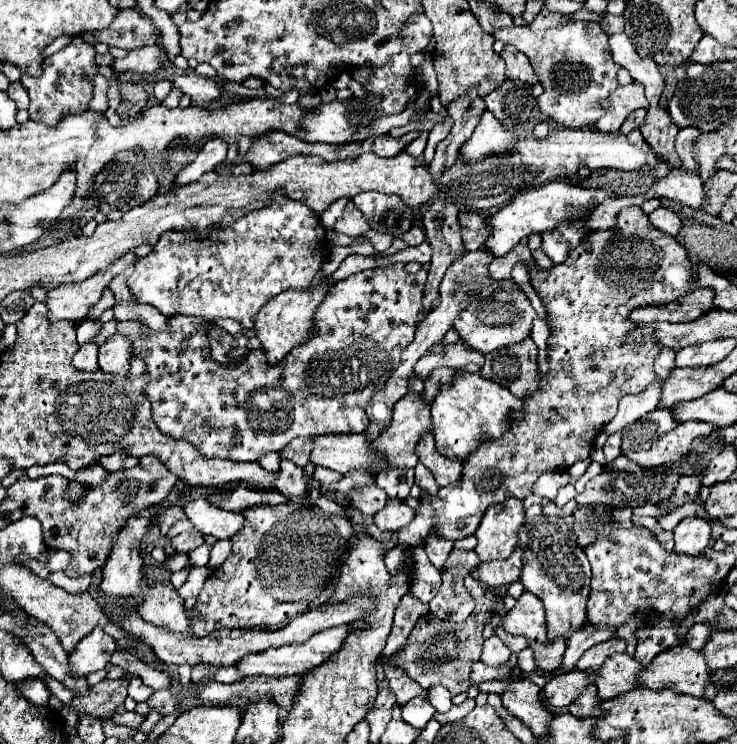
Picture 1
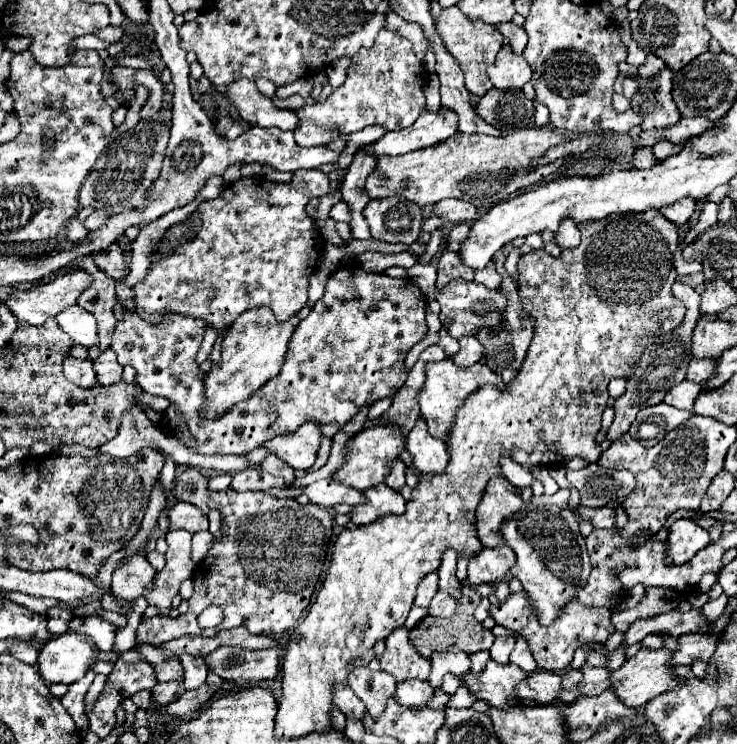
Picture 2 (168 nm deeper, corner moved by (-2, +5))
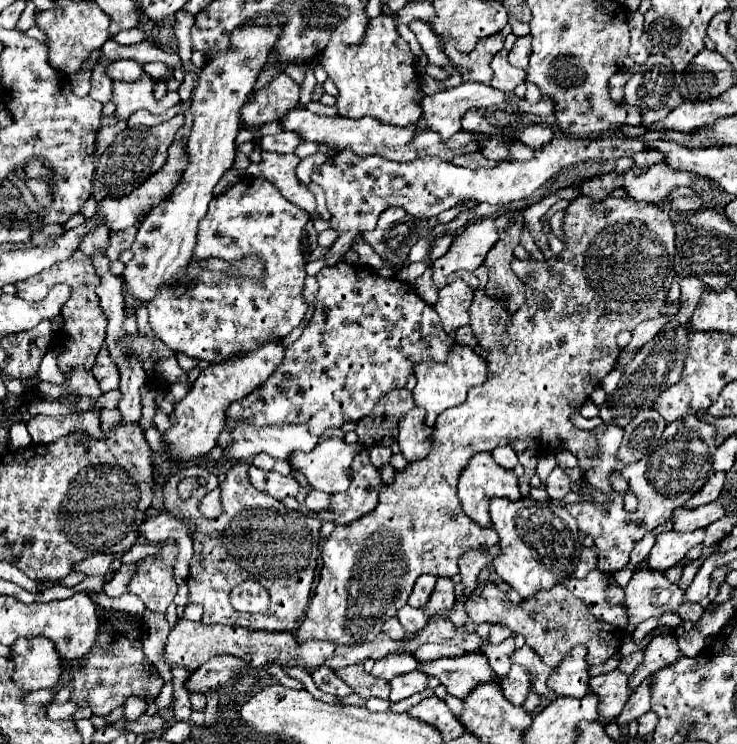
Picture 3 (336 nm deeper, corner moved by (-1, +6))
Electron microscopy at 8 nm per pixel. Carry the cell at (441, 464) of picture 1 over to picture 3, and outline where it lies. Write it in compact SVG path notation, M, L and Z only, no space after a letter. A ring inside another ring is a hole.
M414 407L398 423L400 429L398 445L408 461L424 459L432 449L432 429L424 425L424 419L426 419L426 411Z

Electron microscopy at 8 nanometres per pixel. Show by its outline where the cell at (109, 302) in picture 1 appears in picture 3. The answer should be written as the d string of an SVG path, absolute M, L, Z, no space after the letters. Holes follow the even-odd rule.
M74 251L66 261L54 263L50 269L42 271L40 275L34 275L26 281L18 281L16 289L18 289L18 297L24 297L26 301L40 301L46 297L46 293L52 289L54 283L64 283L64 281L72 287L72 295L66 301L66 305L62 307L62 315L68 321L58 335L60 341L56 341L56 337L54 337L54 345L62 347L62 353L58 357L58 367L66 375L72 367L92 369L94 359L106 339L106 317L102 317L102 307L98 305L98 295L96 295L98 275L92 265L92 259L88 255L84 255L82 251ZM64 335L66 335L66 345L64 345Z

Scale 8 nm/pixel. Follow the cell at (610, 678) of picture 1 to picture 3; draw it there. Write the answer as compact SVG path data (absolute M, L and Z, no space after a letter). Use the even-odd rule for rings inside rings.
M576 645L550 675L548 687L556 695L586 697L590 693L590 665L586 663L586 653L584 645Z

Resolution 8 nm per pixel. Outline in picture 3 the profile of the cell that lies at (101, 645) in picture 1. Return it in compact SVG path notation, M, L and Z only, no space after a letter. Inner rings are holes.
M44 637L16 641L12 645L12 657L16 665L12 679L26 691L54 689L64 673L62 655L54 649L54 643Z

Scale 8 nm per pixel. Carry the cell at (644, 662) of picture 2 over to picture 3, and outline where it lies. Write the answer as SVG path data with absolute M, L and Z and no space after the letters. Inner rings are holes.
M618 669L592 677L590 687L592 687L592 693L598 693L598 697L600 697L598 721L602 725L606 725L610 719L618 717L618 713L622 713L626 701L634 693L634 687L630 685L630 677Z

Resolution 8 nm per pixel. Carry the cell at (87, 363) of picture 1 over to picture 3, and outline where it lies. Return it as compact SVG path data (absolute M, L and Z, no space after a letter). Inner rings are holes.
M70 369L64 387L66 387L66 393L76 393L80 397L98 399L102 395L96 377L88 369Z

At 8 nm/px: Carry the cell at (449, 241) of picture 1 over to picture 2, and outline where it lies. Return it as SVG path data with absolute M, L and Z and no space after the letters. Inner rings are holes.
M443 252L439 258L439 276L437 276L437 288L443 288L445 284L449 284L455 278L463 278L463 280L473 280L475 270L463 266L463 262L459 262L459 254L457 252Z

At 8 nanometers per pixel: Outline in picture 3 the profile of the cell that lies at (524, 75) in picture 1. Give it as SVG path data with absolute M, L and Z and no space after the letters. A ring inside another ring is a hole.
M502 49L498 51L492 61L490 61L490 67L494 69L494 77L492 77L492 87L498 89L498 91L504 91L504 93L512 93L516 89L516 85L524 83L526 79L526 71L524 69L518 69L518 67L512 67L506 59L508 51Z

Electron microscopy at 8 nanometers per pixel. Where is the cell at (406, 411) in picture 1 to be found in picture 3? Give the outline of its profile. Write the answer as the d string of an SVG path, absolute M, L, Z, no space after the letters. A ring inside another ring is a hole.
M324 439L308 455L294 453L290 463L294 469L302 471L308 483L326 493L340 493L350 487L350 465L354 453L366 449L362 443L346 443L344 439Z

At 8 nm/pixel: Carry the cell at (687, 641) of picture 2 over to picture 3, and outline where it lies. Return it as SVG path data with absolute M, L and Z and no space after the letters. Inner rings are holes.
M674 633L670 635L662 635L662 637L654 637L646 649L644 661L638 665L638 669L630 675L630 685L638 687L646 677L654 675L658 669L672 665L674 661L678 661L682 657L680 647L678 647L678 637Z

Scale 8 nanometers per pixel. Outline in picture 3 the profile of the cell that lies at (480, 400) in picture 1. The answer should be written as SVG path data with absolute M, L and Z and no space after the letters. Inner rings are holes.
M454 345L448 353L448 359L444 363L438 361L422 361L414 367L416 375L416 387L414 387L414 403L422 409L426 409L426 425L434 427L436 417L446 411L448 407L460 405L466 399L466 393L474 385L482 385L488 379L488 363L476 355L466 345Z

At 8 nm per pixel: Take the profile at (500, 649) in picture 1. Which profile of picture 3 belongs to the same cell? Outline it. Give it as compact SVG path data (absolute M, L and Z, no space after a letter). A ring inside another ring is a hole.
M510 635L508 639L504 639L500 645L486 645L482 651L488 657L488 663L492 667L492 671L504 679L506 673L510 671L510 655L514 653L514 637Z

